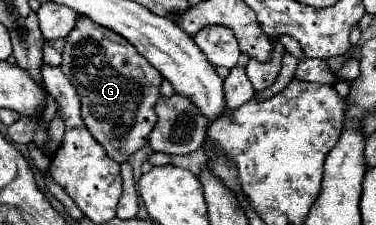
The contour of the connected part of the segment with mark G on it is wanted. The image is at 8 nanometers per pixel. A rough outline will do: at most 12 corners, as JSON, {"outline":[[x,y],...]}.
{"outline":[[80,17],[62,71],[120,165],[156,125],[160,71]]}

